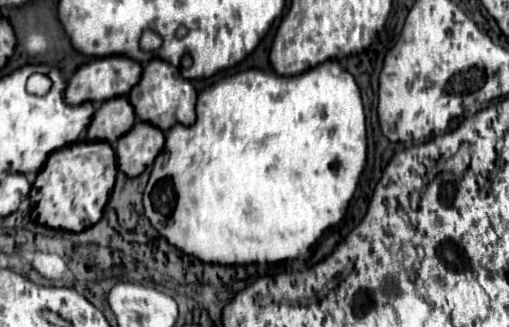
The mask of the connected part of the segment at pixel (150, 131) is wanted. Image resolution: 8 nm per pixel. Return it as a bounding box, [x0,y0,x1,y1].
[117,122,165,176]

